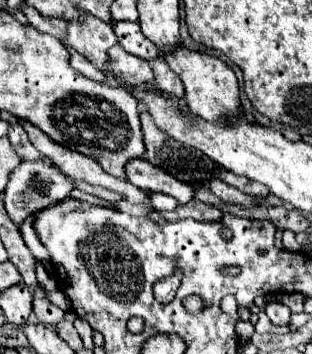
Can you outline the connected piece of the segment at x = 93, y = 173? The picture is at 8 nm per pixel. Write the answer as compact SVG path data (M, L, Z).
M19 118L19 124L27 132L31 144L39 152L43 152L43 156L47 156L51 160L51 164L55 164L55 168L59 168L65 176L93 184L93 186L103 186L103 188L121 192L125 196L125 200L129 200L133 204L149 200L145 190L135 188L129 180L109 176L107 172L103 172L103 168L93 158L89 158L81 152L71 152L69 148L63 148L61 144L55 144L49 136L43 136L43 132L39 132L39 128L35 128L35 124L31 124L29 120Z

